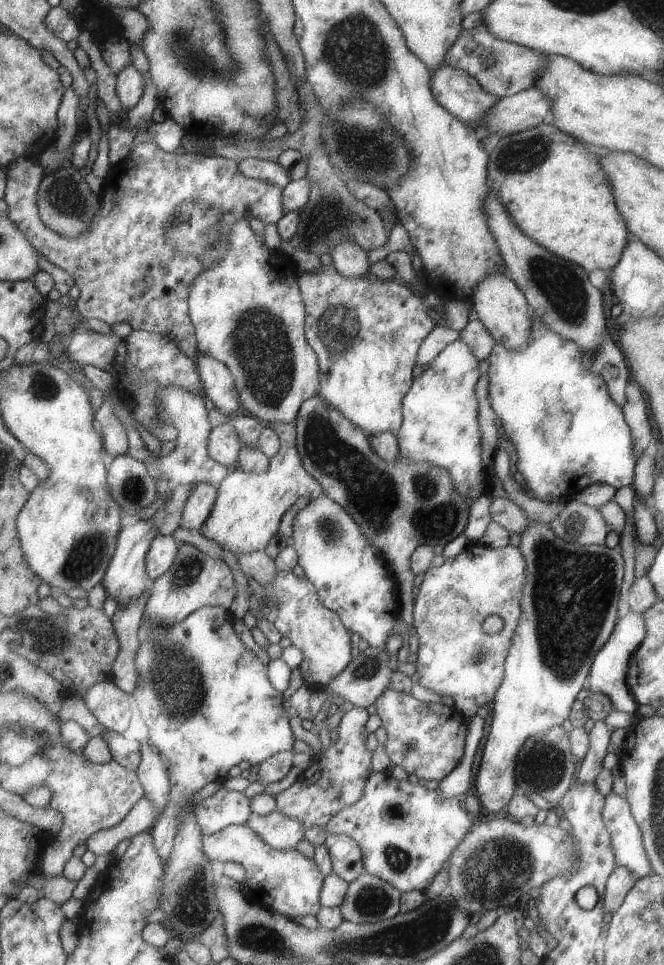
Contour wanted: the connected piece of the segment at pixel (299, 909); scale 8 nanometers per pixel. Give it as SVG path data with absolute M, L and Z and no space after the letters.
M247 824L229 825L216 833L204 835L204 851L218 865L236 862L246 868L248 882L243 888L250 901L269 907L291 920L296 916L311 915L316 918L320 915L320 897L326 877L314 856L309 858L296 848L277 850L272 845L269 846Z

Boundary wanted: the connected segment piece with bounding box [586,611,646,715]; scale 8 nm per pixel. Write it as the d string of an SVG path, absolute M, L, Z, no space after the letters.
M624 611L608 638L608 641L599 649L599 652L593 657L588 675L586 676L589 683L588 690L592 693L599 692L610 699L612 708L627 714L636 713L638 702L634 694L628 687L626 678L628 664L635 649L641 644L646 633L644 627L644 618L642 613L629 613Z

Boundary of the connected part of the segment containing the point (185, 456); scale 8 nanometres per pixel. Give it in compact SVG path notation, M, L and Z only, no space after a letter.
M181 387L161 388L156 397L161 400L161 408L169 414L172 426L177 430L174 448L168 455L156 456L153 459L153 454L145 447L141 433L135 430L135 420L132 418L129 406L117 398L115 399L114 411L127 427L128 437L130 438L130 454L148 465L150 473L156 480L161 477L169 479L171 490L176 488L178 484L195 485L196 483L206 482L220 485L231 474L229 473L231 470L227 468L227 465L222 465L210 455L209 439L214 428L211 427L211 422L209 422L209 410L205 406L205 400Z

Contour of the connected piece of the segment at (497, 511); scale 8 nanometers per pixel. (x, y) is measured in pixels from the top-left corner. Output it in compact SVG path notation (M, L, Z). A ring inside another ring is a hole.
M490 492L492 499L489 512L493 521L507 530L508 533L521 534L530 523L525 511L517 507L506 496L497 497Z

